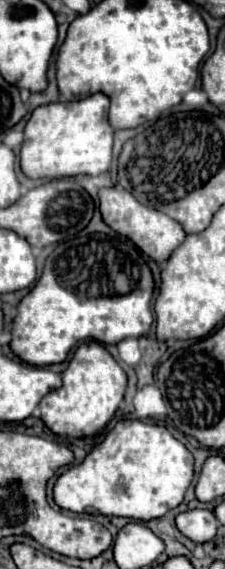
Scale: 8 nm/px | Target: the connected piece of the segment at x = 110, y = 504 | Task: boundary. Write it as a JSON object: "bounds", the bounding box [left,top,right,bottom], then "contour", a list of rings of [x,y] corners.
{"bounds":[53,419,193,521],"contour":[[[139,419],[119,421],[107,437],[91,449],[91,453],[83,459],[83,463],[69,467],[53,487],[53,501],[73,513],[95,513],[95,515],[111,515],[111,517],[129,517],[137,521],[151,521],[163,517],[169,509],[177,507],[185,491],[193,479],[193,455],[187,451],[183,443],[179,443],[163,425],[143,423]]]}

